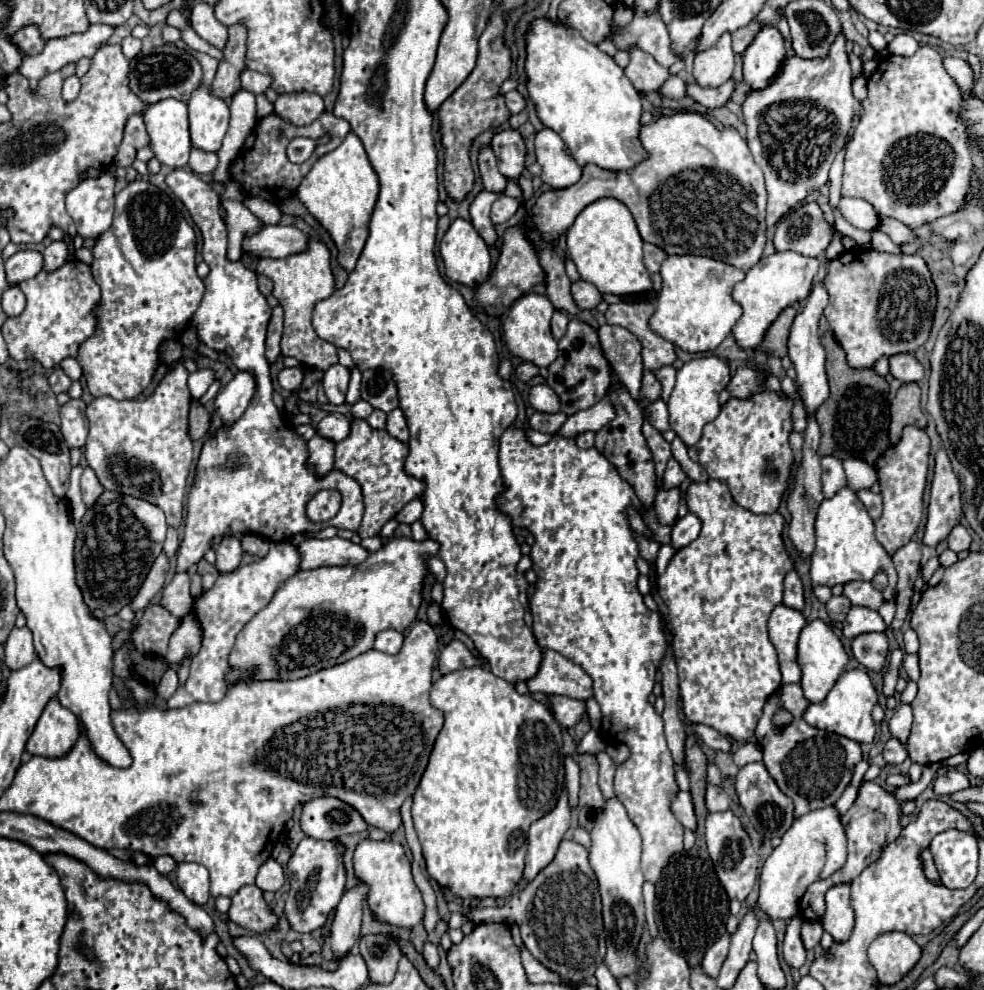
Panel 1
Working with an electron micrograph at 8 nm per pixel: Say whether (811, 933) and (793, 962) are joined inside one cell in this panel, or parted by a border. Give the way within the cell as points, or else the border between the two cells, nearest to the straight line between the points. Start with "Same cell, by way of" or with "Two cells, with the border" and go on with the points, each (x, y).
Two cells, with the border (804, 920), (800, 930), (800, 936), (802, 937), (804, 948), (807, 950)

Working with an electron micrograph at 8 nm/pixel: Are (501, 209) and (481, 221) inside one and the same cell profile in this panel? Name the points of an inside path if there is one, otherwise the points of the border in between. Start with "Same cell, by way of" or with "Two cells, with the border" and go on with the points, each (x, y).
Two cells, with the border (497, 227), (492, 222), (490, 216), (492, 204), (495, 202), (495, 199), (498, 194)

